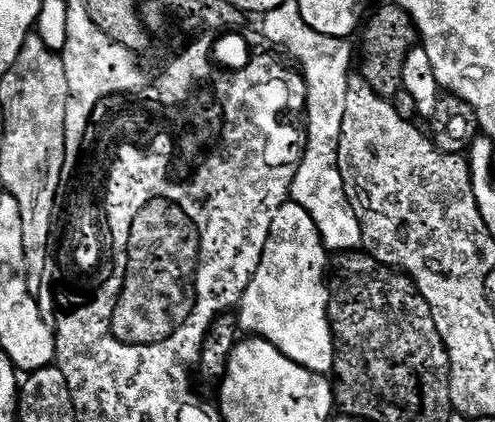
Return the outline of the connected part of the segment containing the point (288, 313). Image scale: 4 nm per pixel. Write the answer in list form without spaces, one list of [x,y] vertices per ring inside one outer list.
[[[293,202],[285,203],[273,218],[271,233],[263,251],[261,262],[237,305],[240,329],[248,337],[268,340],[285,358],[297,362],[314,372],[331,374],[335,371],[335,335],[331,332],[329,310],[329,253],[323,244],[321,234],[301,206]]]

